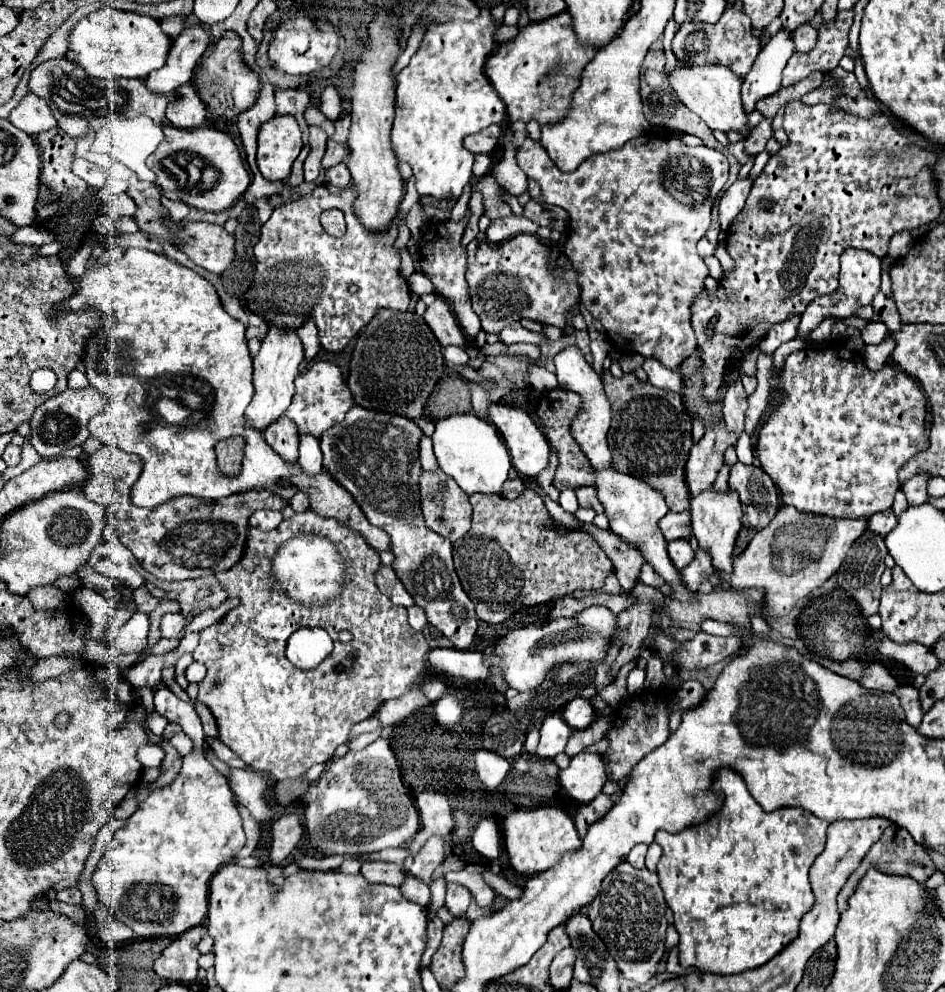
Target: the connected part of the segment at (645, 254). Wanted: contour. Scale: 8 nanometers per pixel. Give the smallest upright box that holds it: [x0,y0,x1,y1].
[516,135,728,369]

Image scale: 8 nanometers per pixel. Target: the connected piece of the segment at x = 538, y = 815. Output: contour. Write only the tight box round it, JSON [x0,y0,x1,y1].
[502,807,580,875]

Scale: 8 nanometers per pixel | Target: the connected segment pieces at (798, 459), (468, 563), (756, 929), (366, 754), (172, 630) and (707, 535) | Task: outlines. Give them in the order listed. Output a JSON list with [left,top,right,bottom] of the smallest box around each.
[[756,347,928,519],[454,489,612,623],[656,769,828,975],[304,737,420,855],[160,613,184,639],[690,487,742,573]]

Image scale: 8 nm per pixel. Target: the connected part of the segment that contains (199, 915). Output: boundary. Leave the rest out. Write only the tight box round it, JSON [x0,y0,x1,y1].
[92,683,246,939]

